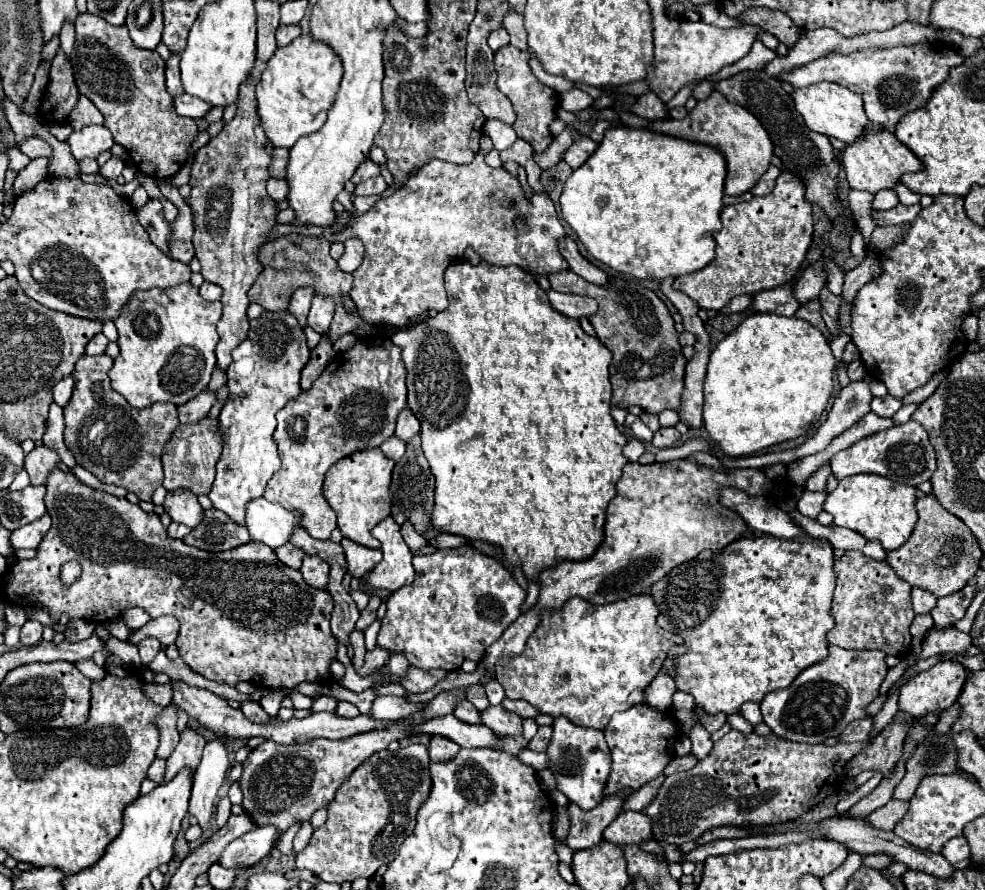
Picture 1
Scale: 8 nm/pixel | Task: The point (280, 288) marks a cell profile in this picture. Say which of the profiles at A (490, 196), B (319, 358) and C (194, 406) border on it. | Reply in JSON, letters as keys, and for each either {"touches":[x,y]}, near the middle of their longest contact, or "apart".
{"A":{"touches":[365,320]},"B":{"touches":[328,338]},"C":"apart"}

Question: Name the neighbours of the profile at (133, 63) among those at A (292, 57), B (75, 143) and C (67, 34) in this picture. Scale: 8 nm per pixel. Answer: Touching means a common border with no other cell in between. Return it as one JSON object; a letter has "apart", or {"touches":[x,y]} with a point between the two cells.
{"A":"apart","B":{"touches":[110,132]},"C":{"touches":[74,40]}}

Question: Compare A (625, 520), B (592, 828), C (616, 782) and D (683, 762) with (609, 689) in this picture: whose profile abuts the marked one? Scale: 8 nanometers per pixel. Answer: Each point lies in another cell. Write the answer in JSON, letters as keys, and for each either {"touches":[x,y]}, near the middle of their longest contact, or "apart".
{"A":{"touches":[559,608]},"B":"apart","C":{"touches":[622,711]},"D":"apart"}

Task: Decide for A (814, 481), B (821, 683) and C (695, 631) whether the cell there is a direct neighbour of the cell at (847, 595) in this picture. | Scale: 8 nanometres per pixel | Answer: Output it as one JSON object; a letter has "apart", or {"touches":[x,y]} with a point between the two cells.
{"A":"apart","B":{"touches":[858,649]},"C":{"touches":[830,604]}}

